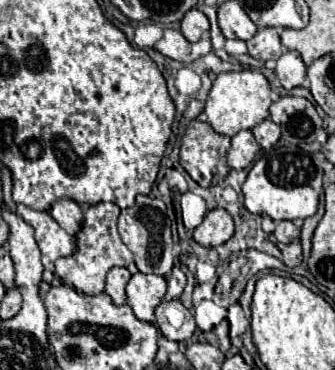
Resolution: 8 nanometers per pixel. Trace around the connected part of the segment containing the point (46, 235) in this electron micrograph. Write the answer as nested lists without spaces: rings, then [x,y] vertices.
[[[16,205],[16,213],[34,227],[34,239],[42,251],[42,263],[46,271],[54,269],[58,257],[68,257],[76,251],[76,241],[68,235],[48,211],[36,211],[26,205]]]

